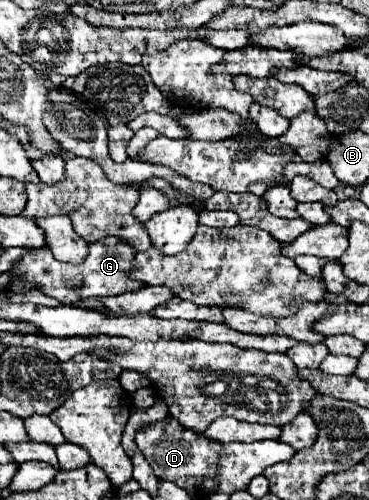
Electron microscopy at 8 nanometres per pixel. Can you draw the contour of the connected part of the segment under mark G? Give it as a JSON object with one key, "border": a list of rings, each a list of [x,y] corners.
{"border":[[[104,237],[100,241],[94,241],[88,245],[88,257],[78,263],[60,263],[54,259],[52,251],[48,247],[32,249],[26,253],[16,265],[16,275],[26,277],[26,281],[34,281],[34,285],[42,285],[42,293],[48,297],[58,299],[64,305],[78,303],[80,299],[88,297],[114,297],[128,291],[138,291],[144,287],[142,281],[132,279],[132,263],[134,263],[136,251],[120,237]]]}

